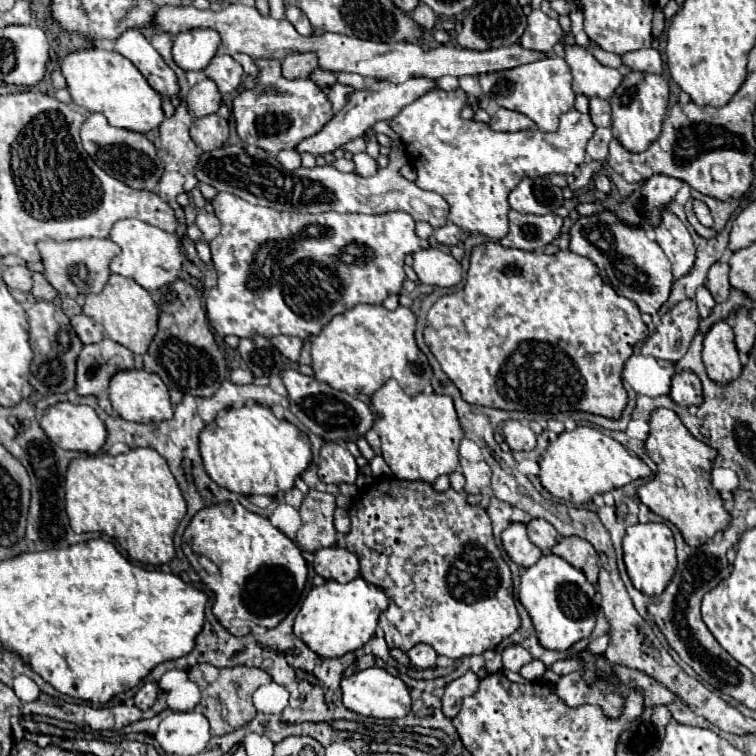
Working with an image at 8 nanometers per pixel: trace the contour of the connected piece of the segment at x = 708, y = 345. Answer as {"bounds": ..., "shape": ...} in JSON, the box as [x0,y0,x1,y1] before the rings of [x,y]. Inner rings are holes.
{"bounds":[702,320,742,386],"shape":[[[726,320],[716,322],[704,336],[702,358],[708,378],[716,384],[726,386],[740,376],[742,364],[734,344],[734,332]]]}

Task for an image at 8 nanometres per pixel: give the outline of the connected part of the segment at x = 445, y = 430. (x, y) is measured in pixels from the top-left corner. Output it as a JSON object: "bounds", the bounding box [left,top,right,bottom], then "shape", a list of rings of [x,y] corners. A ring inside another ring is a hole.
{"bounds":[372,380,464,482],"shape":[[[388,380],[372,394],[372,410],[376,414],[374,430],[382,440],[382,456],[398,480],[434,482],[440,474],[452,474],[458,468],[458,444],[464,432],[450,396],[408,396],[396,380]]]}

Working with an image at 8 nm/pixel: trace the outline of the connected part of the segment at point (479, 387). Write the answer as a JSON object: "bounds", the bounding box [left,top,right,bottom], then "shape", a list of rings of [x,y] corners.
{"bounds":[424,242,648,420],"shape":[[[488,242],[478,248],[474,248],[470,256],[470,268],[468,268],[468,280],[460,292],[446,294],[434,302],[434,306],[428,312],[428,326],[424,330],[424,342],[430,348],[430,352],[440,362],[440,368],[444,374],[456,384],[462,398],[468,404],[476,406],[490,406],[500,410],[520,410],[520,412],[548,412],[548,414],[560,414],[560,412],[590,412],[604,418],[618,420],[622,416],[622,410],[628,404],[628,394],[622,386],[622,368],[624,362],[632,356],[634,344],[642,342],[648,336],[648,328],[642,322],[642,314],[636,308],[636,304],[624,296],[618,296],[612,286],[608,286],[600,274],[596,264],[592,260],[578,256],[570,250],[560,250],[554,256],[542,254],[542,252],[524,252],[514,248],[504,248],[498,242]]]}

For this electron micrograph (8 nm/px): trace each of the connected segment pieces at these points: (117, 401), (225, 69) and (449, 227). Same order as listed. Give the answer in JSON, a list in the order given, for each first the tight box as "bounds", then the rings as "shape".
[{"bounds":[108,370,172,422],"shape":[[[146,370],[118,372],[110,380],[108,394],[110,394],[114,412],[128,422],[162,422],[162,420],[172,418],[172,404],[170,404],[166,384],[160,380],[160,376],[150,374]]]},{"bounds":[206,54,244,94],"shape":[[[216,54],[206,68],[206,76],[218,84],[222,94],[228,94],[236,92],[242,86],[244,70],[232,56]]]},{"bounds":[434,224,462,246],"shape":[[[446,224],[444,228],[434,230],[434,238],[442,244],[442,246],[456,246],[462,240],[462,232],[460,228],[456,228],[454,224]]]}]

